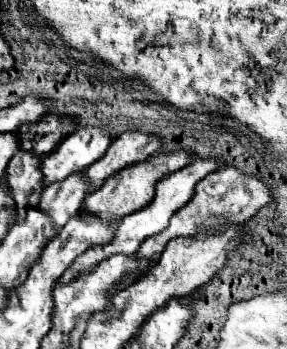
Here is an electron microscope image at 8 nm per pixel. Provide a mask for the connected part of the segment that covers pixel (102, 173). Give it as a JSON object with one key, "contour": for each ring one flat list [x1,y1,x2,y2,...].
{"contour":[[124,132,110,144,106,154,98,162,88,166,84,174,94,188,100,188,106,178,120,172,122,168,148,160,154,152,160,150,160,146,162,140,158,136,148,136,142,132]]}

